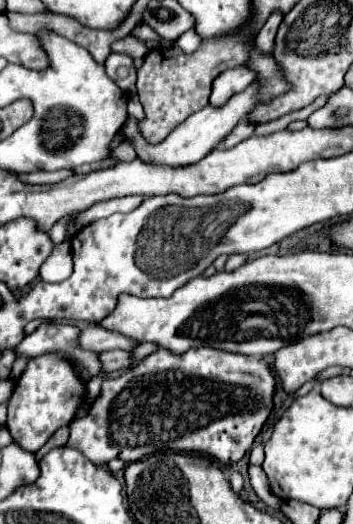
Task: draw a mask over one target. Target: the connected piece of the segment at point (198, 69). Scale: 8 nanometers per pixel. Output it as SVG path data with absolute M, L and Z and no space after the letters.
M245 32L235 36L221 36L217 40L201 42L193 54L181 52L181 48L155 48L145 56L143 66L137 70L137 94L145 110L145 118L137 122L141 136L149 144L159 144L173 132L187 116L209 104L213 80L231 68L243 66L249 56L249 38Z

